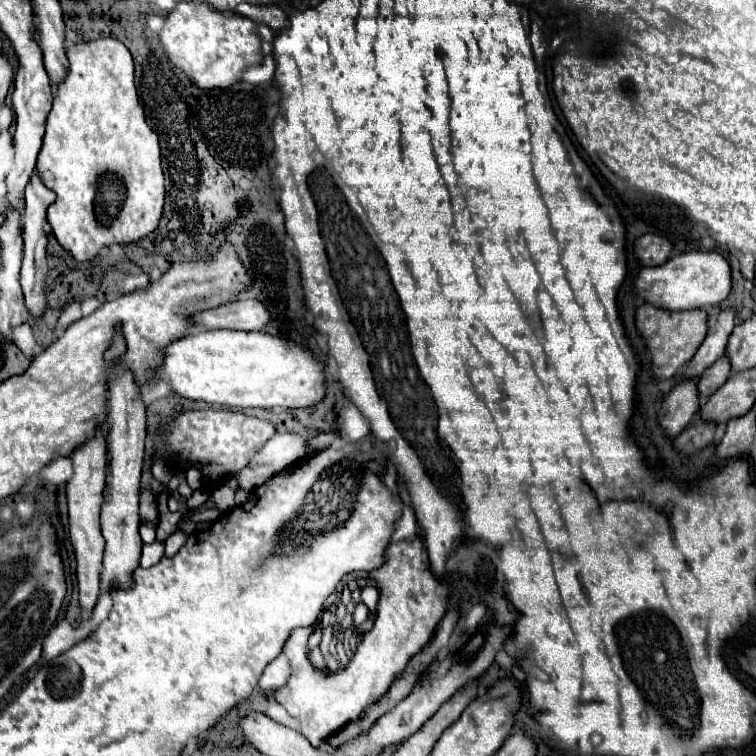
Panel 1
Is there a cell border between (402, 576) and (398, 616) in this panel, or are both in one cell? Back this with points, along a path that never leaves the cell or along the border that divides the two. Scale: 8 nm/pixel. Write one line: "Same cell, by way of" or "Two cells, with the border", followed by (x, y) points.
Same cell, by way of (404, 589), (404, 610), (406, 623), (398, 618)

